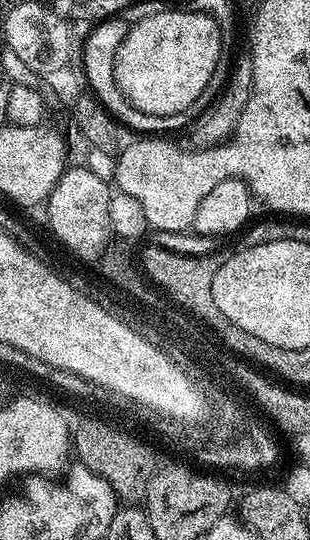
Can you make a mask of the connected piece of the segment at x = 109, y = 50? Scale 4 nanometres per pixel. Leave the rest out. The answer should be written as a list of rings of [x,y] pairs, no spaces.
[[[114,18],[112,20],[102,20],[96,25],[97,28],[85,40],[85,80],[90,84],[92,95],[100,100],[101,105],[117,119],[118,124],[129,128],[133,134],[169,134],[165,132],[177,132],[187,120],[184,115],[180,116],[160,116],[159,114],[143,114],[125,96],[116,78],[116,58],[120,50],[121,43],[129,36],[130,24],[124,18]]]

